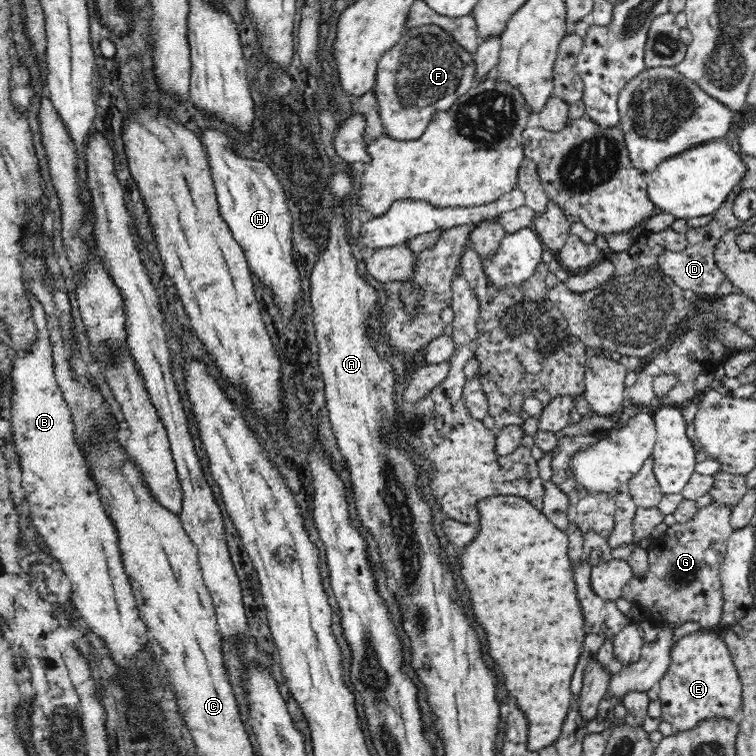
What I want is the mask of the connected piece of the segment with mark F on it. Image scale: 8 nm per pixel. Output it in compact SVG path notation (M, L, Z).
M425 25L406 29L400 41L382 56L377 66L373 91L384 134L396 140L418 140L434 114L448 110L468 92L474 76L474 55L470 55L442 27Z

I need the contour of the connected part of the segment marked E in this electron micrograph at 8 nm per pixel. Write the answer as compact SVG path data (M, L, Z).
M714 629L698 630L677 640L671 650L668 670L657 684L662 711L660 718L670 722L675 732L692 730L698 722L710 718L732 718L738 710L741 710L742 691L742 683L726 643L718 637Z

